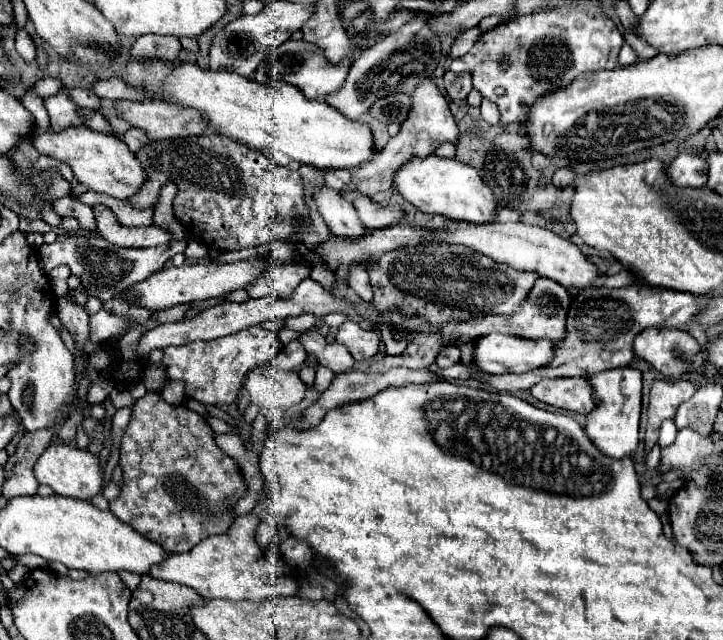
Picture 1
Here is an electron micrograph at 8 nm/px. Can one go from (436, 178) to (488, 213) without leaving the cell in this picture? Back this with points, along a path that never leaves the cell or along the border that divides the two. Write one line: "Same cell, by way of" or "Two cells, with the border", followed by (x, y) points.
Same cell, by way of (476, 200)

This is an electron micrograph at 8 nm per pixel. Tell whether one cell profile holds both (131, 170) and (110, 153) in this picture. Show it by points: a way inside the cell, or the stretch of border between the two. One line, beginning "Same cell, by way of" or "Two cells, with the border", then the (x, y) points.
Same cell, by way of (123, 174)

